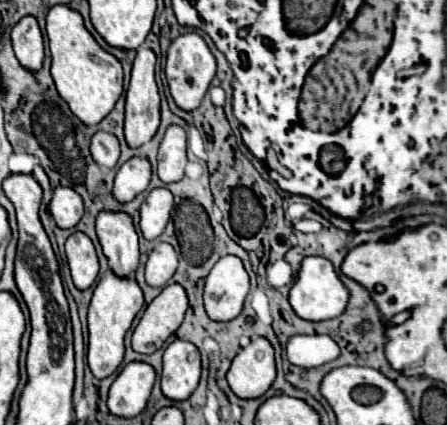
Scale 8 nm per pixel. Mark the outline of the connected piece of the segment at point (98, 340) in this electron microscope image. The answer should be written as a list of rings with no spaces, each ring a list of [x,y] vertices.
[[[107,271],[103,281],[99,281],[99,285],[95,287],[91,303],[89,303],[89,311],[87,311],[87,329],[89,329],[87,365],[97,379],[105,379],[105,377],[113,375],[113,371],[123,361],[125,333],[129,331],[129,327],[143,303],[145,303],[143,293],[141,293],[139,285],[135,283],[135,277],[117,279],[117,275]]]

